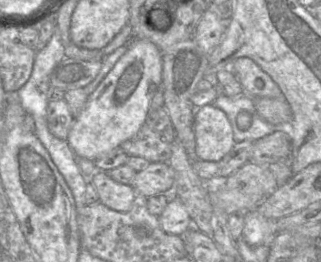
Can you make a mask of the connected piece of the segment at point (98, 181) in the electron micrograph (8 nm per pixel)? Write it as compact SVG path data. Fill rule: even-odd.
M96 168L96 173L88 181L91 181L98 193L99 201L108 208L126 213L133 204L137 195L132 186L114 181L105 172Z

